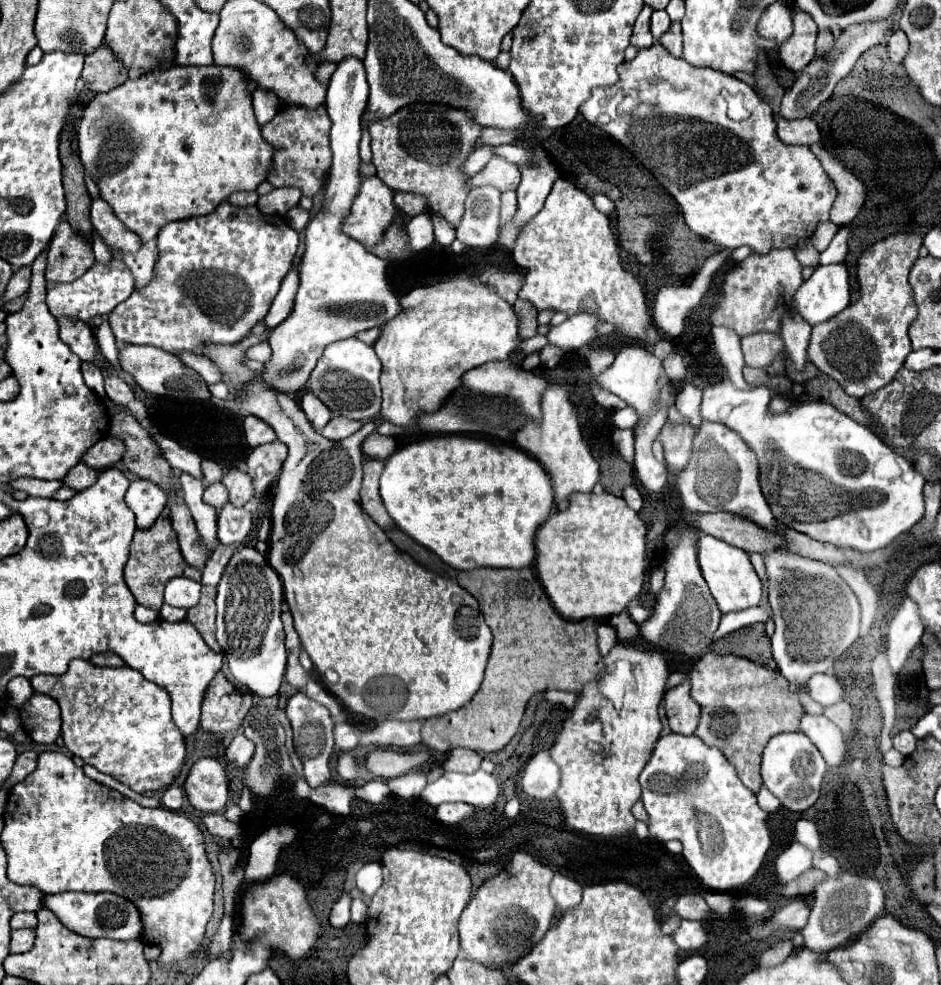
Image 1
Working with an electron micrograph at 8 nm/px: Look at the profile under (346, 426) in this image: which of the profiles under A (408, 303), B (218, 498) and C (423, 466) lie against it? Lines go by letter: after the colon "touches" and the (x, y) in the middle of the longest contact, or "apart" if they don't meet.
A: apart
B: apart
C: apart

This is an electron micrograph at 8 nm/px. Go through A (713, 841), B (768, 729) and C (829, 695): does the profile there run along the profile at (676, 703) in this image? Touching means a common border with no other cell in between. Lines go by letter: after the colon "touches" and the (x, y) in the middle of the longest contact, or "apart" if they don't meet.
A: touches (683, 734)
B: touches (696, 703)
C: apart

